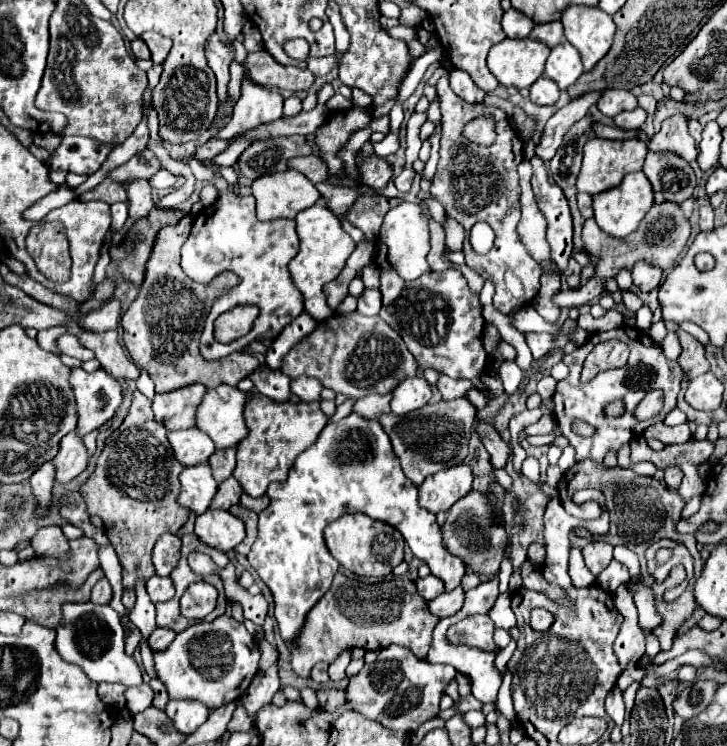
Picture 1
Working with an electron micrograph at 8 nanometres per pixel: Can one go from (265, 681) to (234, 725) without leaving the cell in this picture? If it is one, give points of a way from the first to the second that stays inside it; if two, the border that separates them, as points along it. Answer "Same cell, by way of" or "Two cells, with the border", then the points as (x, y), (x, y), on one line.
Two cells, with the border (240, 700), (241, 703), (243, 703), (243, 705), (245, 706), (245, 709), (250, 713), (250, 716), (253, 718)

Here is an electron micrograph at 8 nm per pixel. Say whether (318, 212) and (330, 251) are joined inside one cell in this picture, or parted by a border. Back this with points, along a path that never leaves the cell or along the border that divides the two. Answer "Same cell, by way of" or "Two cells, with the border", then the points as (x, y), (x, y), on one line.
Same cell, by way of (333, 227)

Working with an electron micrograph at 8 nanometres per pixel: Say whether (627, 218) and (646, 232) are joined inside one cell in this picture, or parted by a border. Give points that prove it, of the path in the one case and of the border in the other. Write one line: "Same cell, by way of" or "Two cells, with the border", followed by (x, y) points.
Two cells, with the border (594, 218), (597, 225), (611, 237), (628, 237), (631, 233), (636, 232), (637, 227), (648, 216), (654, 204)

